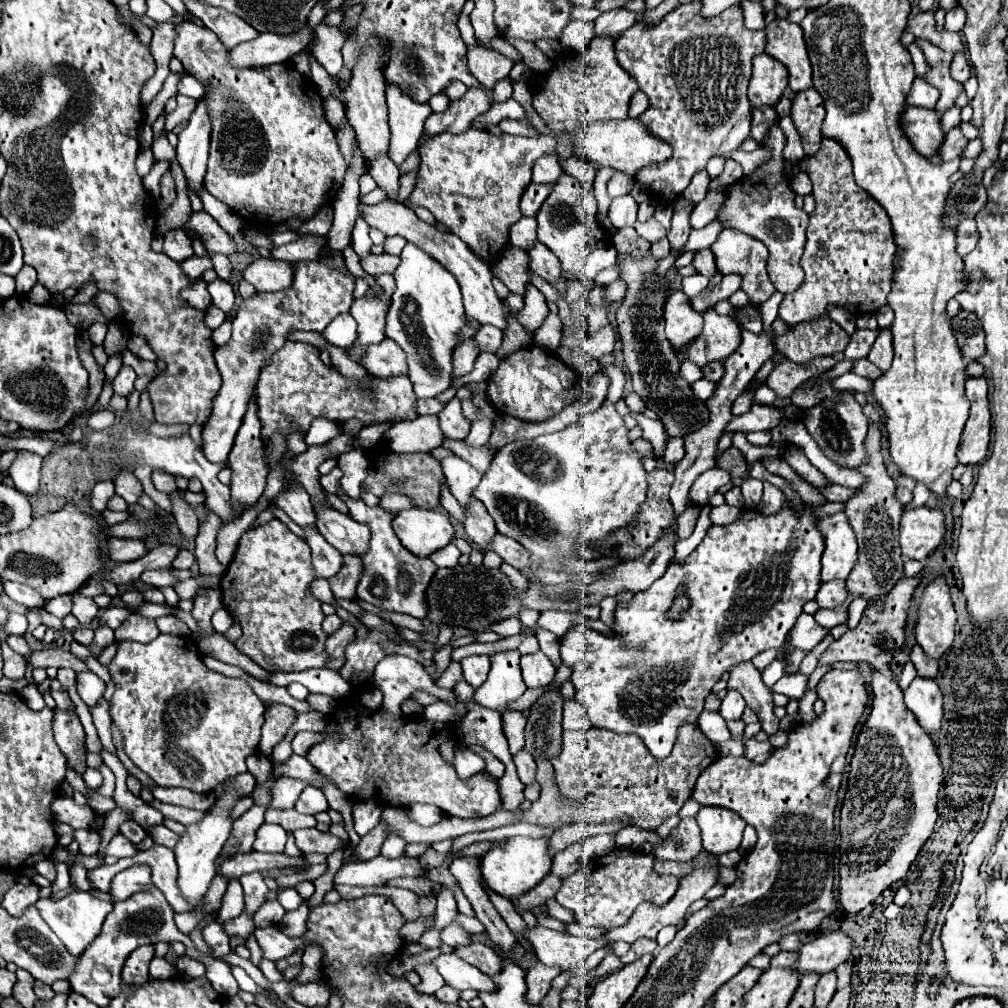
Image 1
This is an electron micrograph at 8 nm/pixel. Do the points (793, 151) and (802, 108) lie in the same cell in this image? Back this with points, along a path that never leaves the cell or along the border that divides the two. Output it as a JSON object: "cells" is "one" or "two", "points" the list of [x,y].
{"cells":"two","points":[[790,116],[793,120],[793,123],[795,124],[795,127],[797,128],[797,131],[799,132],[799,135],[801,136],[806,157]]}

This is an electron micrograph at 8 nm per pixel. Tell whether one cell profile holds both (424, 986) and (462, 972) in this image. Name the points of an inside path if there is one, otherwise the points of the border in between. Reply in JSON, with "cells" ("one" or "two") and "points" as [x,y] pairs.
{"cells":"two","points":[[430,962],[430,964],[432,964],[432,966],[434,966],[434,968],[436,968],[436,970],[439,972],[439,975],[445,980],[446,984]]}

